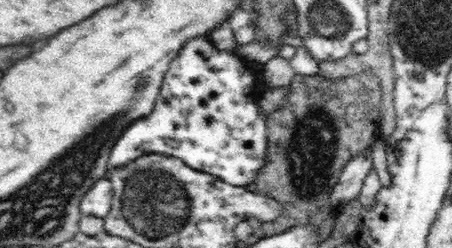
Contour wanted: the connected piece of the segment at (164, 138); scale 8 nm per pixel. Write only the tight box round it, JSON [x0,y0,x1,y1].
[108,37,267,186]

